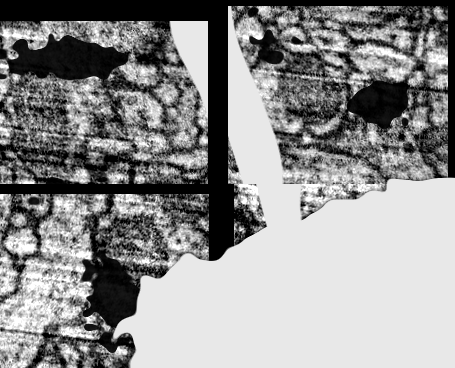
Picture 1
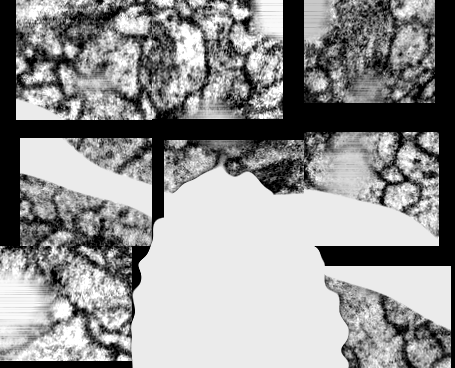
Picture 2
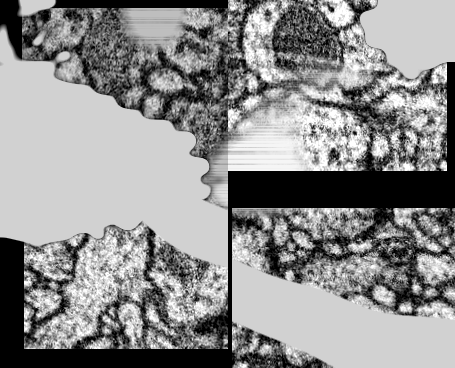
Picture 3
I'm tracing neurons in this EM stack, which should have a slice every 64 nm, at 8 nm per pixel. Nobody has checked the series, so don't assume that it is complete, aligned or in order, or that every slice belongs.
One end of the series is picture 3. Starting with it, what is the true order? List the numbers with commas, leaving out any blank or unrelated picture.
3, 2, 1

